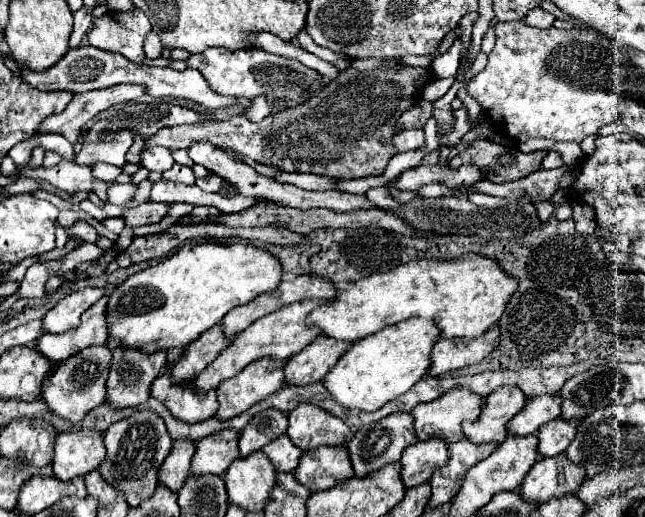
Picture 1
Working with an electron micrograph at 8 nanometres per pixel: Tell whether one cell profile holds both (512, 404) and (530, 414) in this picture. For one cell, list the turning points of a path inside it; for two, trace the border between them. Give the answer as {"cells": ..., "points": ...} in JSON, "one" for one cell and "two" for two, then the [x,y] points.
{"cells":"two","points":[[508,436],[505,429],[506,424],[515,415],[517,415],[517,413],[519,413],[519,411],[521,411],[523,407],[525,407],[526,400]]}

